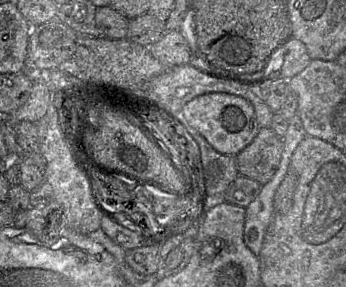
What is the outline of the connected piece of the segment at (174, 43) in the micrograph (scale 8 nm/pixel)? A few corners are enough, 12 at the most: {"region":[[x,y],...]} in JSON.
{"region":[[179,30],[167,31],[149,50],[167,68],[191,62]]}

